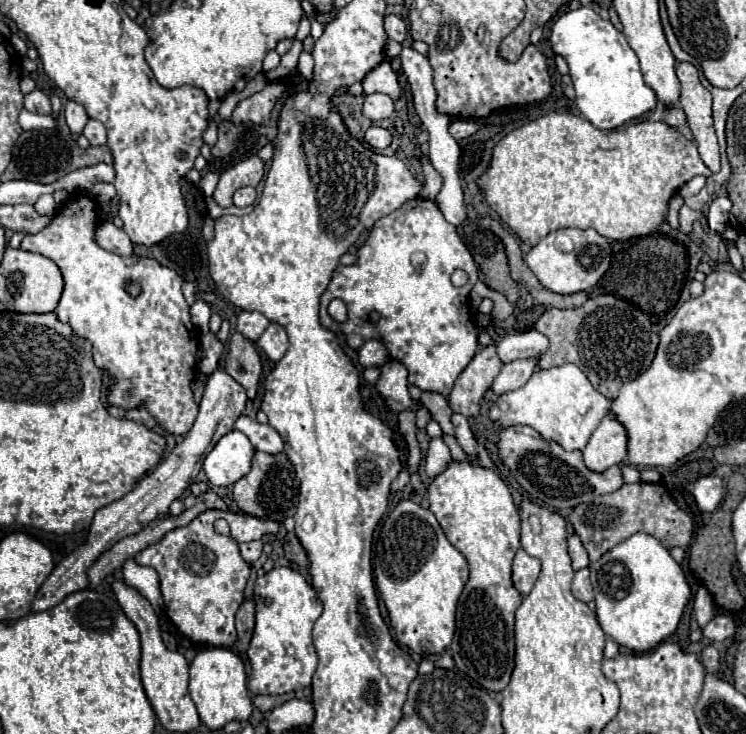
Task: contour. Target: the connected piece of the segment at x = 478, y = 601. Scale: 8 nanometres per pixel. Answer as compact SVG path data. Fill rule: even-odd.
M451 462L449 468L439 474L429 490L429 508L439 520L447 540L467 558L469 562L469 580L463 588L463 594L457 604L457 628L455 638L449 646L449 654L453 656L455 666L475 684L489 692L501 692L507 688L513 668L515 668L515 610L523 602L521 592L513 586L511 580L511 564L515 558L515 552L521 548L519 542L519 530L521 530L521 516L519 510L513 504L511 492L505 486L505 482L489 468L483 468L477 462Z

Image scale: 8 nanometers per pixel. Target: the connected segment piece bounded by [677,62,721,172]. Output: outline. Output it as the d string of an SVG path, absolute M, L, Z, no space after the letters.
M691 62L677 64L677 78L681 82L679 104L687 114L687 124L699 146L701 160L711 172L719 172L721 156L719 156L719 144L717 144L717 136L713 130L713 116L711 116L713 96L701 84L699 70Z

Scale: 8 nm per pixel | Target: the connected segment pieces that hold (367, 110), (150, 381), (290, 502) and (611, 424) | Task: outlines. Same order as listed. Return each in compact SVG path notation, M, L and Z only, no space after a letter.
M369 94L369 96L365 96L363 114L373 122L387 120L387 118L391 118L395 114L393 100L387 94Z
M83 192L73 194L41 232L27 234L23 238L21 248L43 254L59 266L65 280L65 290L55 314L61 322L69 324L77 336L91 340L95 364L107 370L109 374L117 376L119 382L115 382L109 392L109 404L129 410L143 402L145 408L157 418L157 422L167 432L187 434L199 410L193 402L191 392L191 380L197 362L199 330L189 320L189 306L181 294L183 278L175 270L161 266L157 260L123 258L113 252L107 252L95 242L97 222L99 218L95 212L95 202Z
M255 452L251 472L233 486L233 498L241 512L283 524L285 518L297 512L297 504L299 504L299 480L295 476L289 458L285 454L267 456L265 452Z
M607 414L597 430L591 434L583 460L591 472L605 472L607 468L621 464L627 456L627 434L615 416Z

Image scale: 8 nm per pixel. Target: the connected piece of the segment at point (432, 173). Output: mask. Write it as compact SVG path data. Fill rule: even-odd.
M427 158L421 160L421 166L423 166L423 176L425 176L425 182L423 182L423 188L419 192L421 198L425 200L435 200L439 190L443 188L443 178L441 174L431 166L431 162Z

